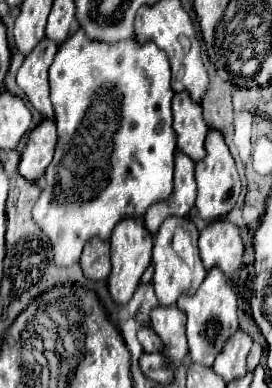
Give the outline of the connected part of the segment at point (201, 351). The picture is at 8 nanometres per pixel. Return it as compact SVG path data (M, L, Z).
M218 269L208 271L204 283L200 285L198 293L194 297L180 297L176 303L188 317L186 323L186 335L188 335L188 345L190 345L190 359L192 363L200 363L206 367L212 367L216 355L220 353L224 341L238 331L238 317L236 317L236 309L238 309L238 297L234 291L234 285L228 277L224 277L224 273L220 273Z

